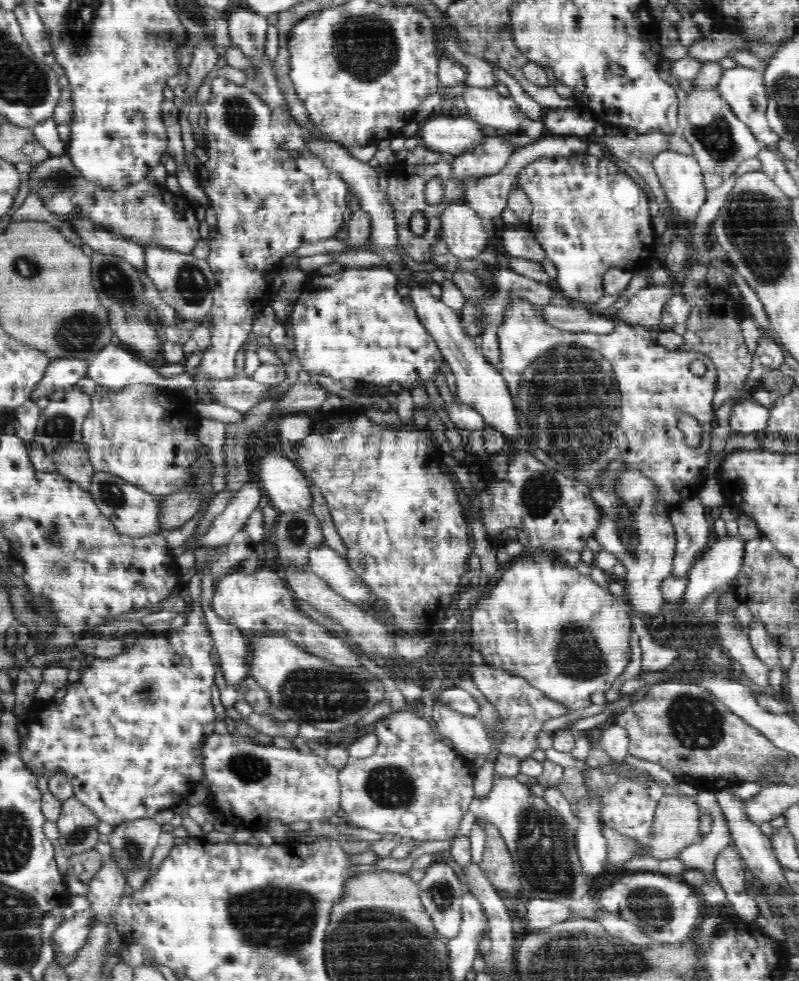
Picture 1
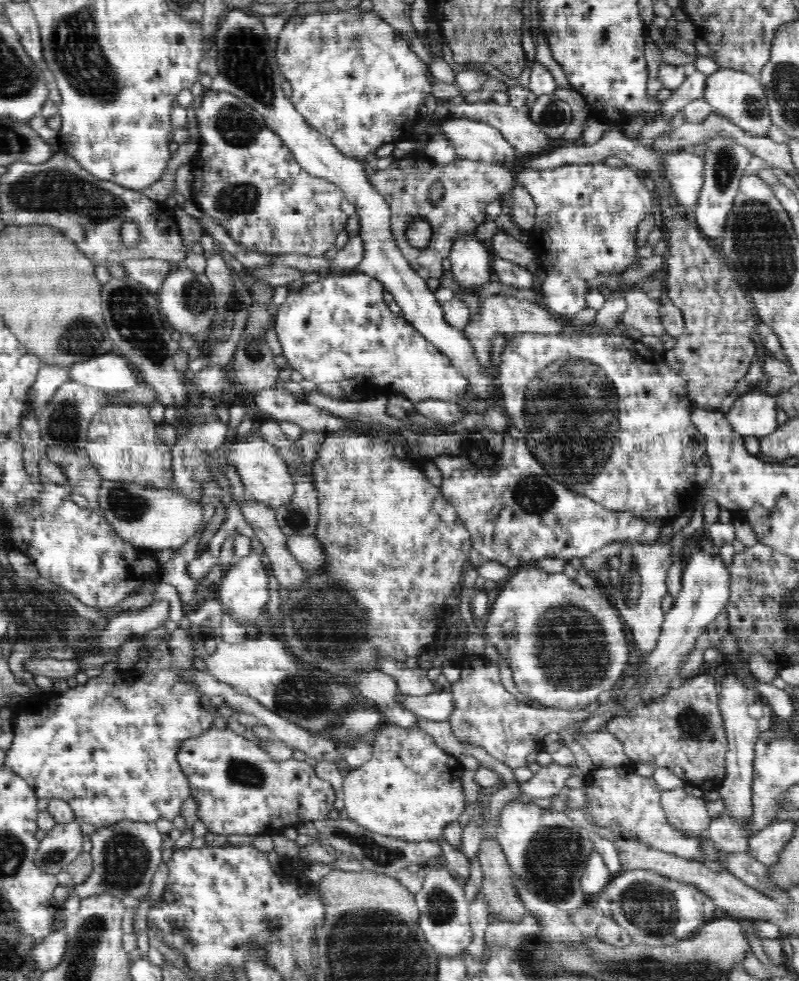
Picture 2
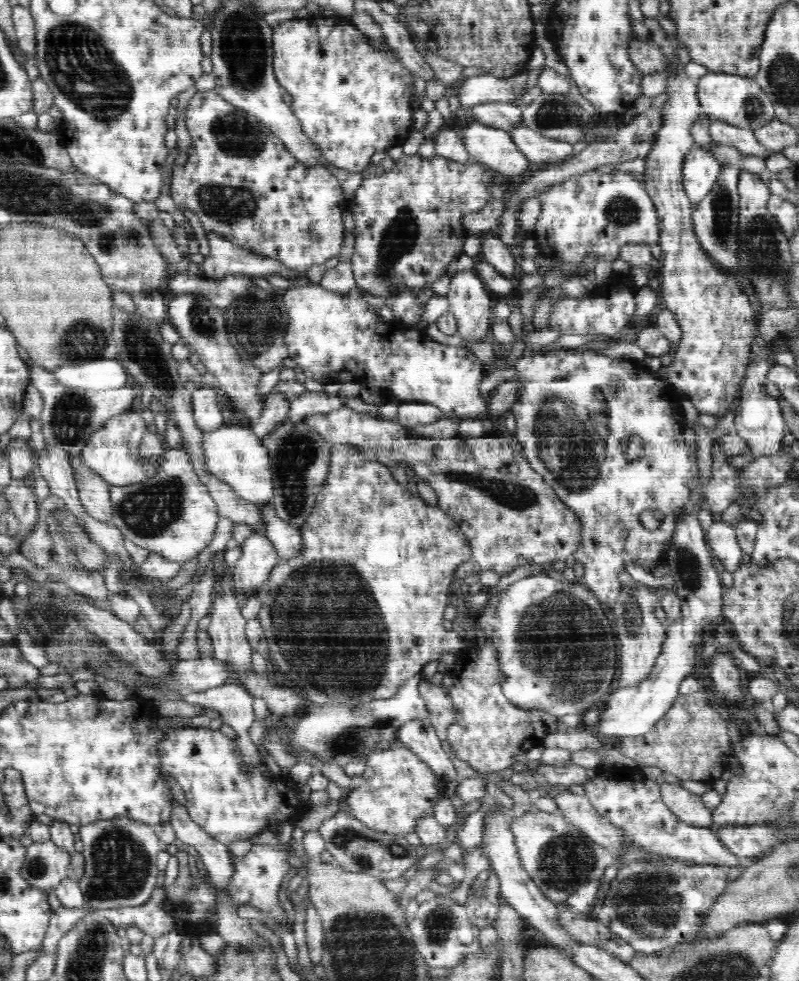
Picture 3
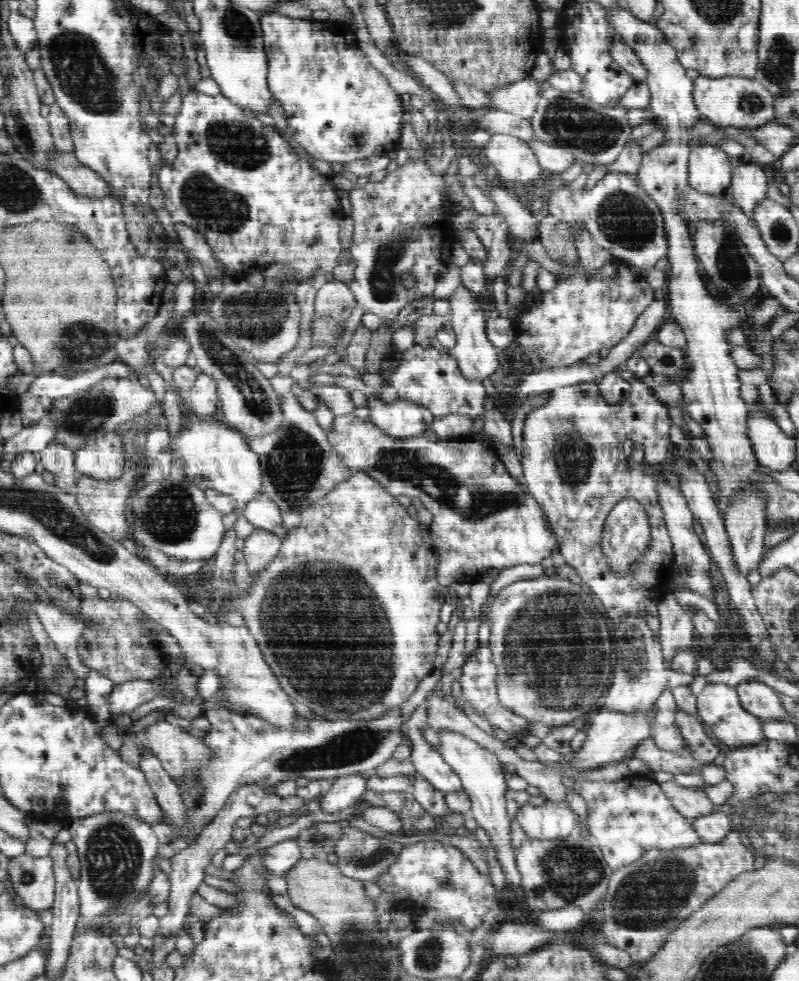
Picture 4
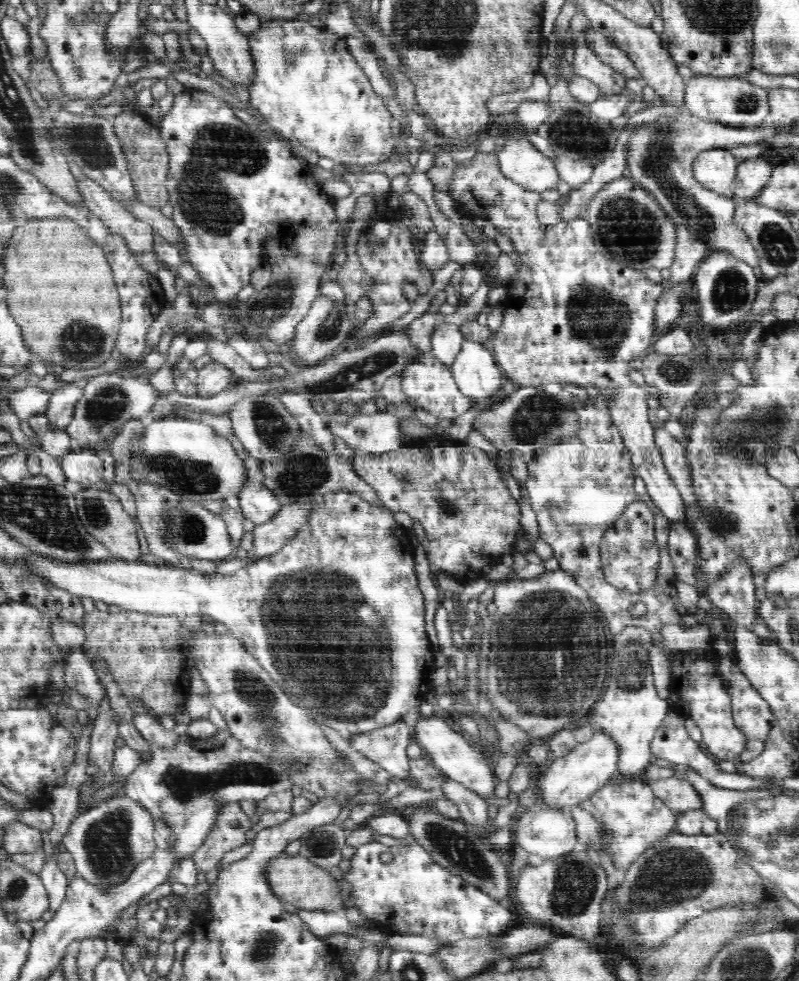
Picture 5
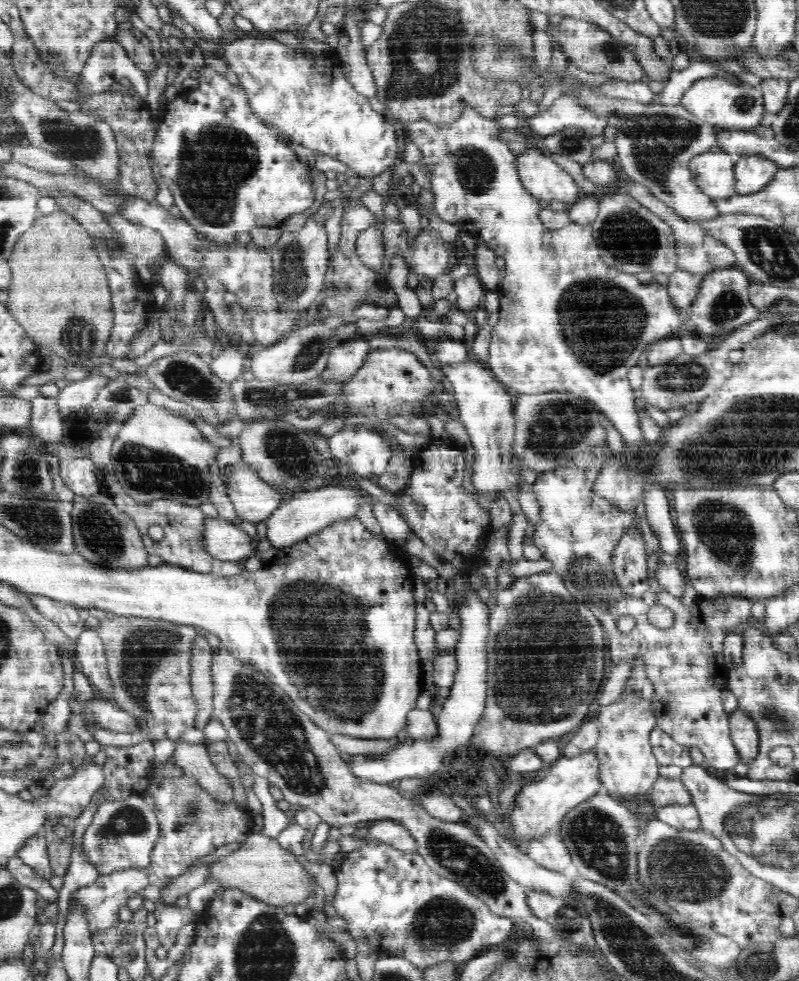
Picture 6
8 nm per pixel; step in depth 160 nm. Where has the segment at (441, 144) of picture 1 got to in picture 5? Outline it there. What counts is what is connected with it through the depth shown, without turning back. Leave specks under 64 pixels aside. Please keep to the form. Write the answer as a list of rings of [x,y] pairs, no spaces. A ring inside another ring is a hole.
[[[516,135],[512,136],[506,140],[502,147],[497,148],[496,155],[498,155],[498,165],[500,165],[502,174],[506,178],[517,182],[526,190],[541,193],[544,190],[558,188],[558,182],[560,182],[561,178],[554,161],[542,154],[528,139],[517,137]]]

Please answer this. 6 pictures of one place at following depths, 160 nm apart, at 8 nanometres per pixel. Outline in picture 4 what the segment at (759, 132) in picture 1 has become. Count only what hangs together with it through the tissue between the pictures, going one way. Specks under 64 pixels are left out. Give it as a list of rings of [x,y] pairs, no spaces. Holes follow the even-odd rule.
[[[700,75],[694,80],[693,99],[699,112],[718,127],[733,126],[755,129],[775,120],[776,98],[752,78],[736,76],[709,78]]]

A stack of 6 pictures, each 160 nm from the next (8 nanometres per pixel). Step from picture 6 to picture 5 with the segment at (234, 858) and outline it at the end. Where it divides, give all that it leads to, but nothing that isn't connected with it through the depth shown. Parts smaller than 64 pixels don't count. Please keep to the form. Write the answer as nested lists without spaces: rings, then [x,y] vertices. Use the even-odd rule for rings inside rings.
[[[282,853],[278,857],[272,858],[266,868],[266,882],[268,882],[270,889],[282,903],[289,903],[302,910],[330,912],[345,910],[340,889],[338,889],[338,880],[307,858],[299,854],[290,856]]]

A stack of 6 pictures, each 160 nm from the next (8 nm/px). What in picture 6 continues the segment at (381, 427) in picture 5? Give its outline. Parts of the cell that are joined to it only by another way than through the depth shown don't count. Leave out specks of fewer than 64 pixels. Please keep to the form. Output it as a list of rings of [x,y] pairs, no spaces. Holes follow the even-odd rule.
[[[364,427],[340,428],[329,436],[329,449],[345,470],[368,479],[382,476],[393,454],[382,433]]]

